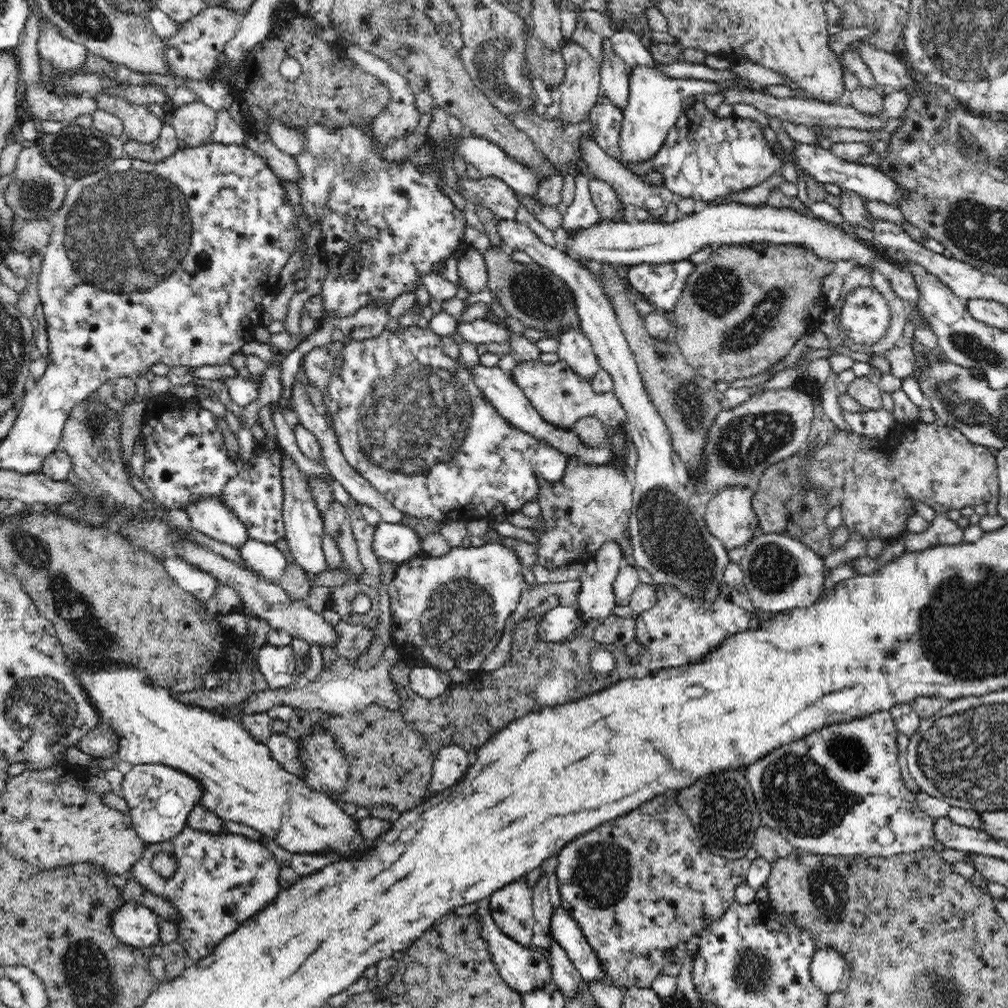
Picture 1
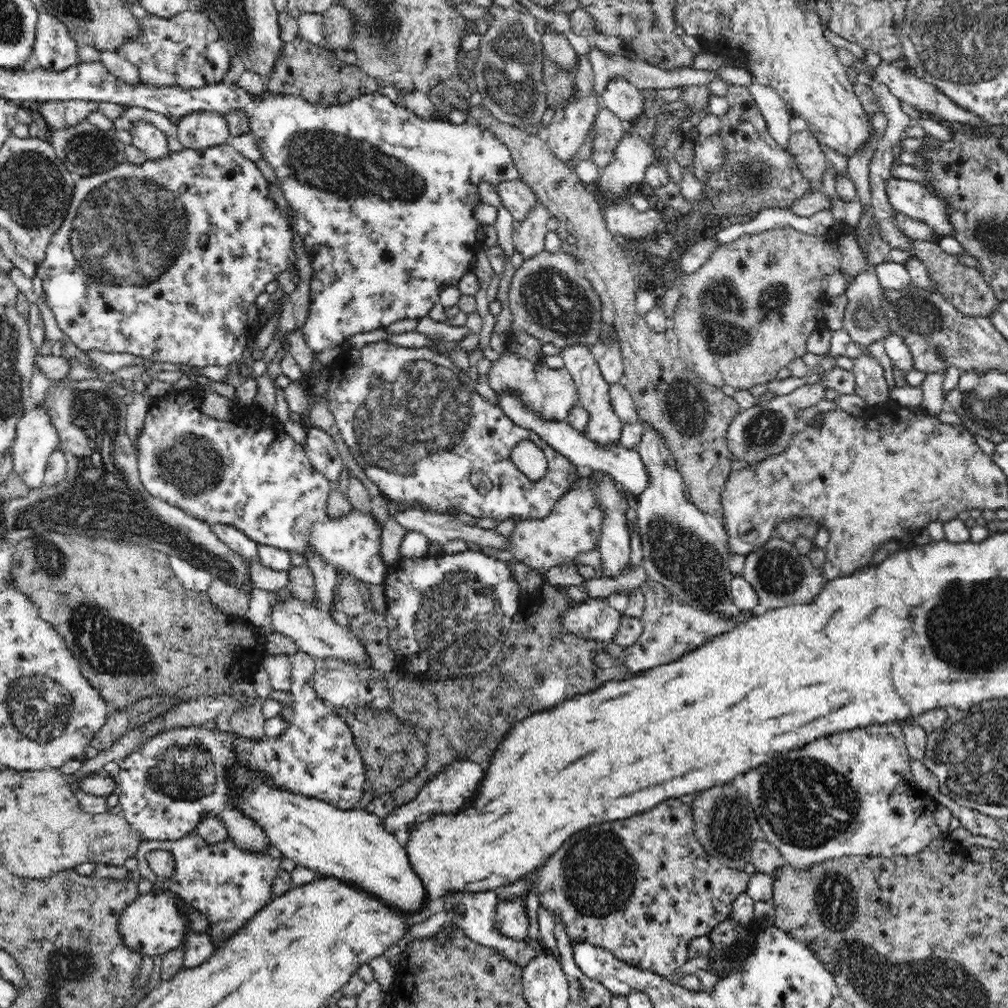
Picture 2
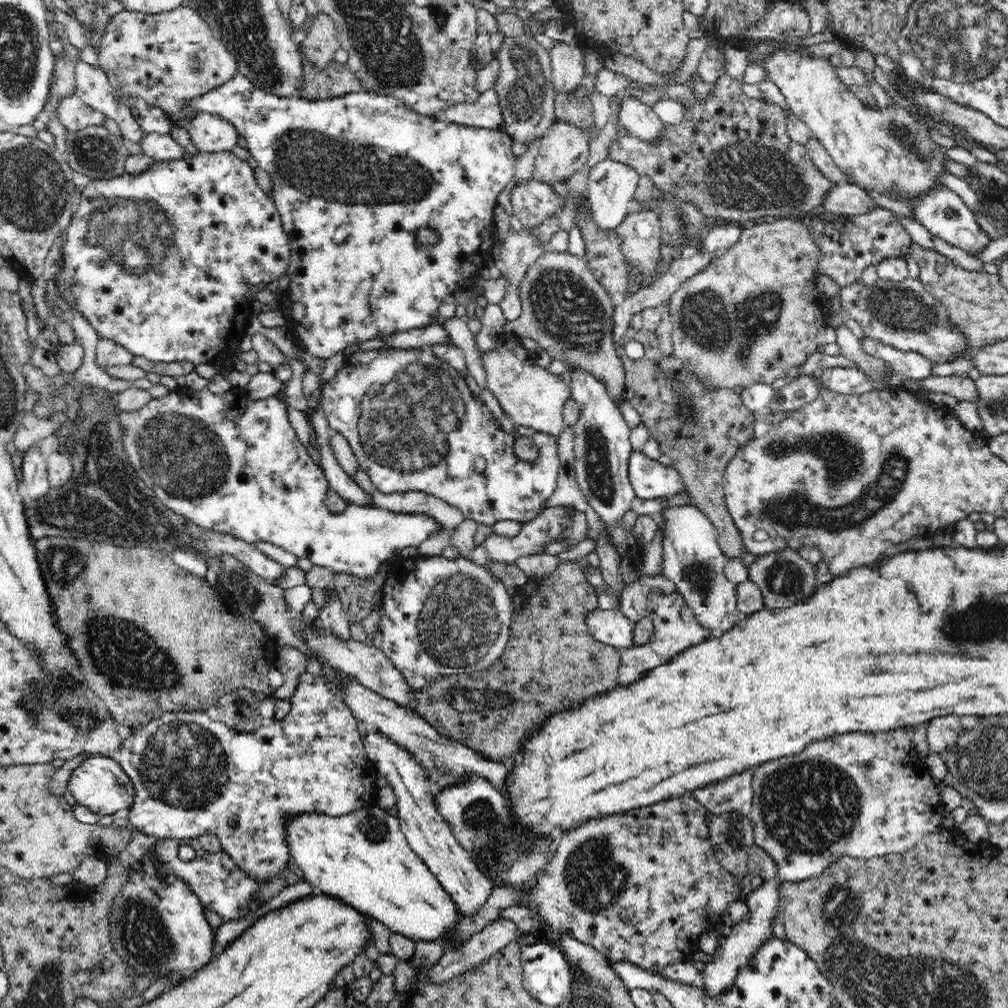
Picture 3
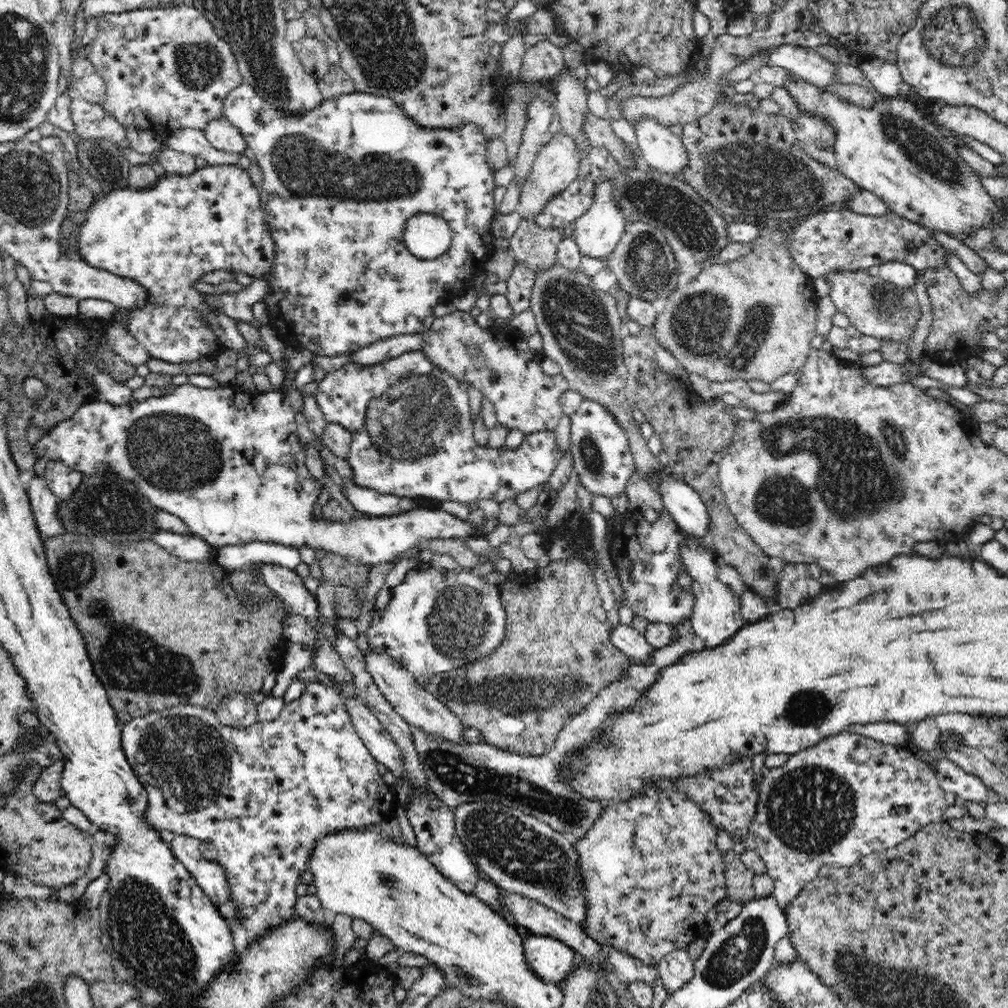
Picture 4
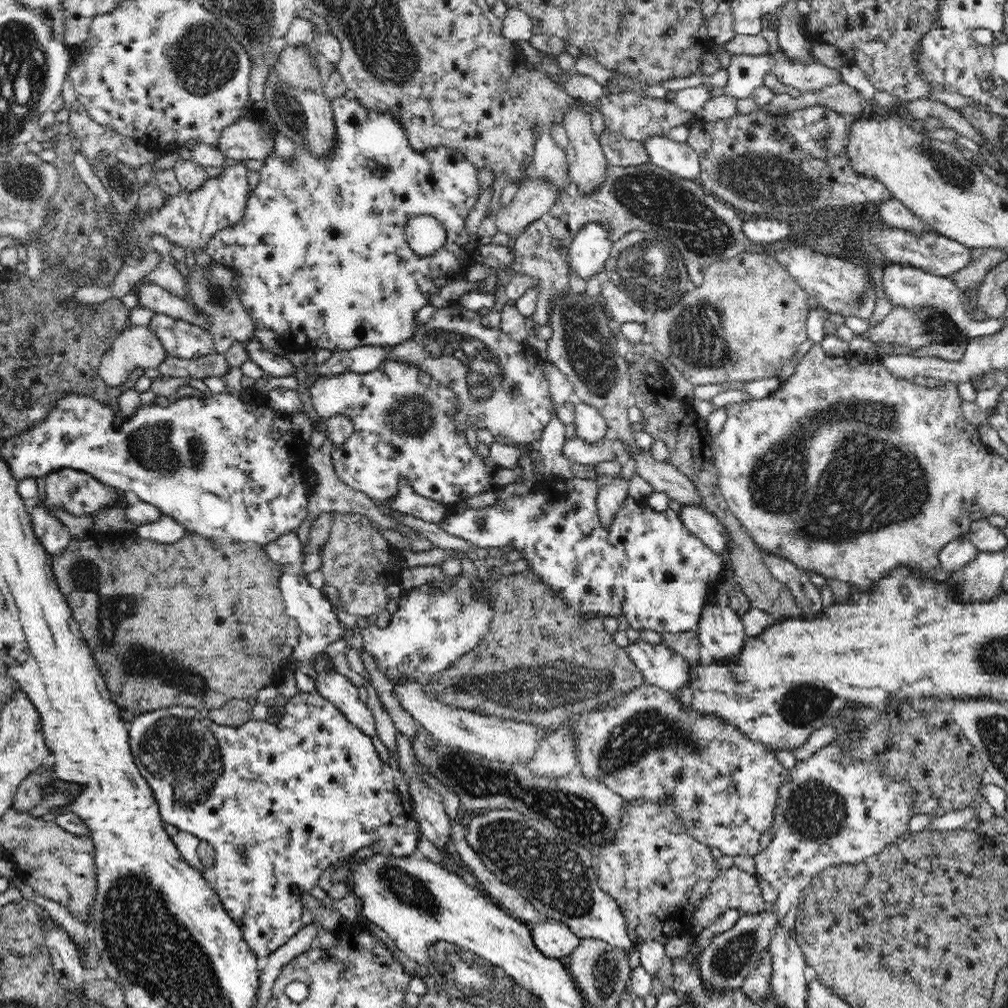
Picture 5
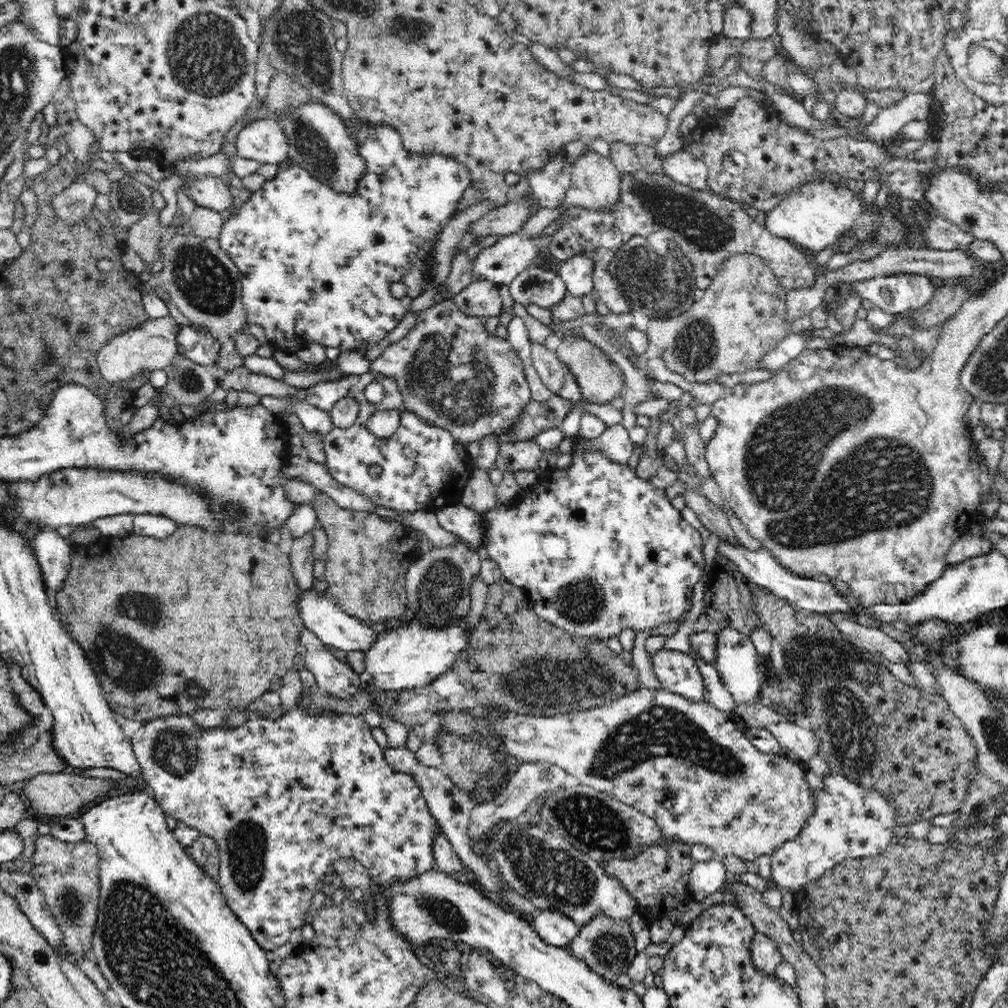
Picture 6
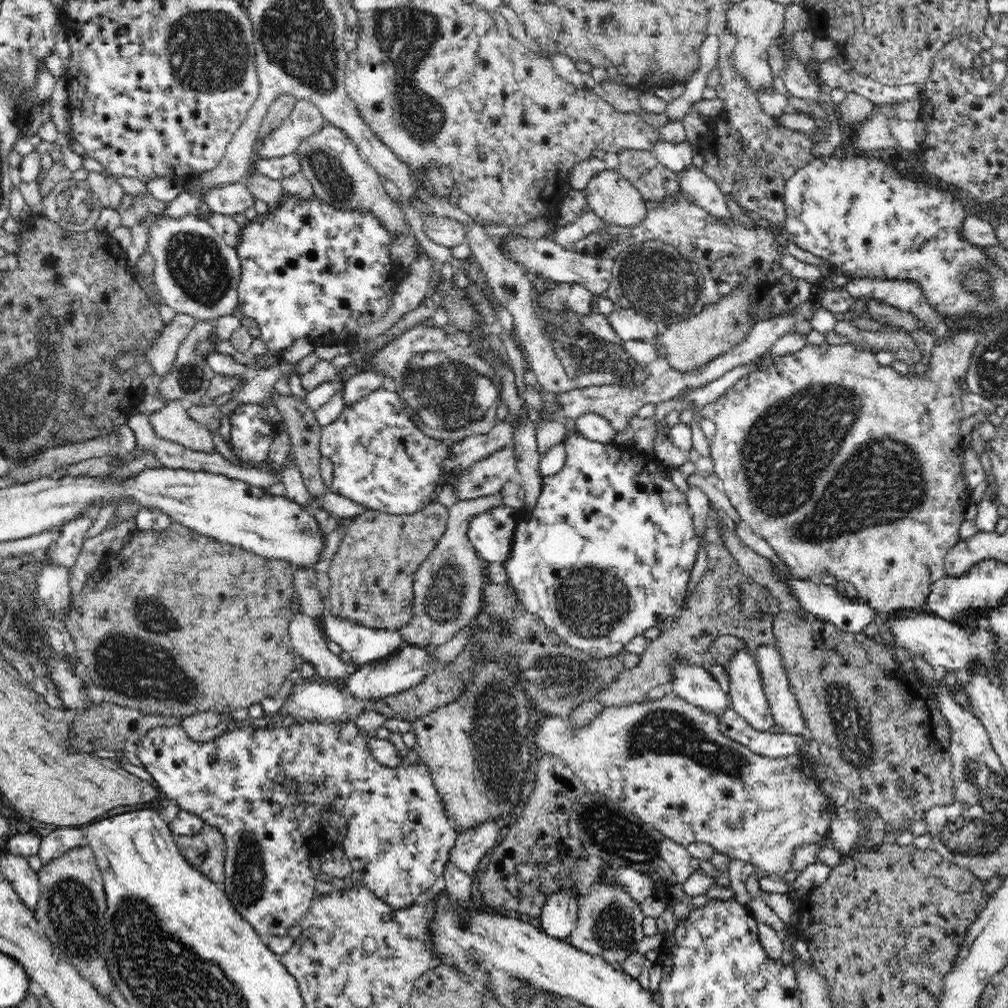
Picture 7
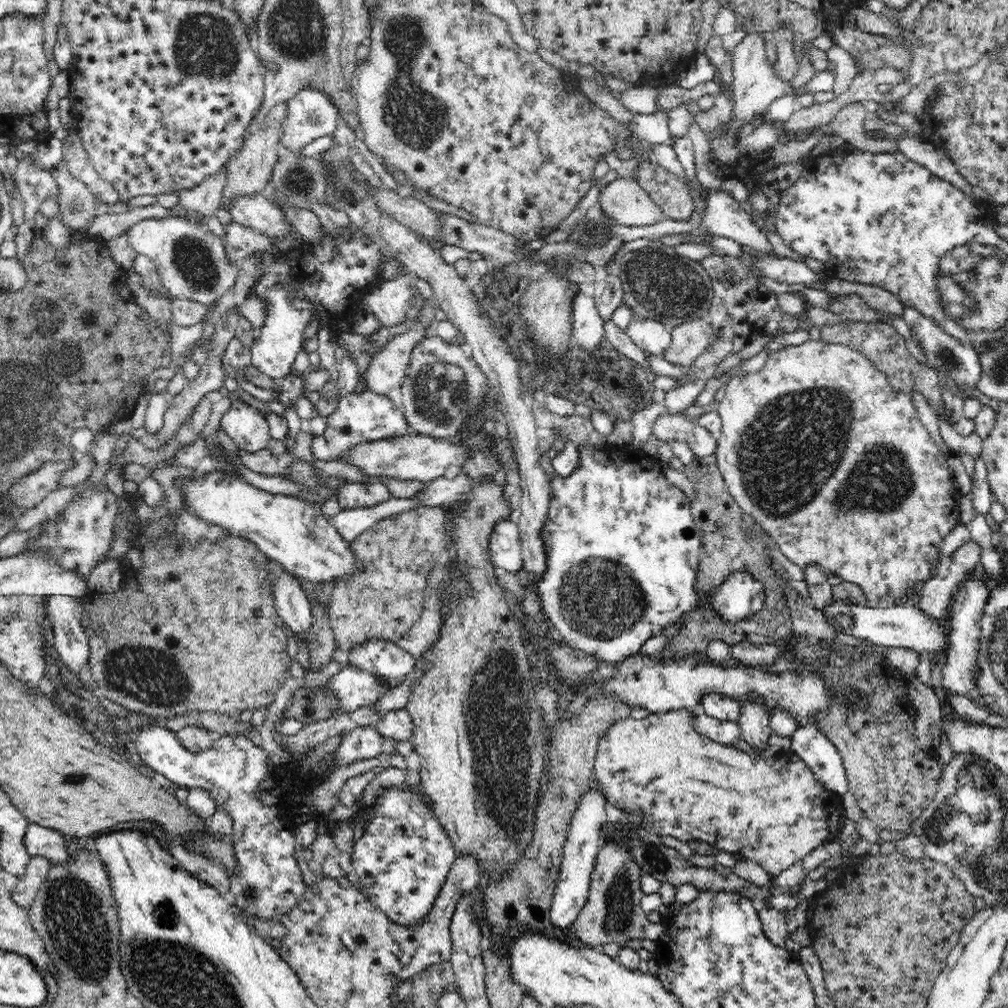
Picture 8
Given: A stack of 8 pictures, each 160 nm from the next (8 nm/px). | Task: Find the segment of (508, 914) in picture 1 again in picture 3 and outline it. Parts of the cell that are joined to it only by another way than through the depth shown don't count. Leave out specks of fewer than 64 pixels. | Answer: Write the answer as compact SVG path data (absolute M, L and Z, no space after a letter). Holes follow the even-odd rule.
M498 917L484 925L478 934L472 935L456 950L448 949L447 953L430 967L426 979L436 984L449 981L467 970L474 969L507 944L516 942L519 937L520 932L514 922Z

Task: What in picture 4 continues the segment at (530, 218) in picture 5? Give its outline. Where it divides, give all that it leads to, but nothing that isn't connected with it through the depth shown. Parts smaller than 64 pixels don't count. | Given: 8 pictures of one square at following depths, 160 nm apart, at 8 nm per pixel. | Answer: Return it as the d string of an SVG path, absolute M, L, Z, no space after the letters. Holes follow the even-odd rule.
M565 133L556 134L546 145L543 145L536 156L534 166L521 185L517 210L524 218L539 215L544 205L559 192L566 190L572 181L579 176L581 154L576 142Z

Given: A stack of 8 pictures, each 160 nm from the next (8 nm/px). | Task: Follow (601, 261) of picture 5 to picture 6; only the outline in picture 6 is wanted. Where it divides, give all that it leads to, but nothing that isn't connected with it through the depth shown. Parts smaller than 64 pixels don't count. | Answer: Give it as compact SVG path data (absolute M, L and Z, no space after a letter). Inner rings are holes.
M574 255L564 261L557 274L572 295L582 298L593 290L592 272L595 265L590 255Z

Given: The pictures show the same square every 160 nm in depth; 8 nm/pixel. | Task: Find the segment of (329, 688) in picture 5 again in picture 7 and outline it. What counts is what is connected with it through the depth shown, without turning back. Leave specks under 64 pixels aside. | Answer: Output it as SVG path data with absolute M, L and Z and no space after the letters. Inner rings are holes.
M295 611L288 620L288 635L295 653L315 666L316 677L346 678L356 667L344 663L328 650L328 640L323 637L316 622L305 613Z

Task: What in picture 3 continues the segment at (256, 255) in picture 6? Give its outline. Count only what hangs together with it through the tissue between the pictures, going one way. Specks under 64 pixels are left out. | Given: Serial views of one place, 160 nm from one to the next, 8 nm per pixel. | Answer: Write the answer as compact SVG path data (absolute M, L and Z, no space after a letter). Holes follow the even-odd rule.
M242 74L234 75L227 83L222 84L221 87L214 89L212 92L206 92L206 95L201 96L193 100L193 109L198 113L208 112L214 115L221 116L223 120L230 122L235 128L238 134L244 137L246 140L246 148L249 150L249 154L258 162L259 168L262 168L271 179L271 192L270 198L274 201L276 211L280 215L280 220L284 231L288 239L291 240L290 249L290 264L288 264L288 276L290 276L289 284L290 290L288 290L288 302L290 302L290 320L294 322L288 322L288 331L290 331L302 344L304 344L304 350L310 352L311 355L318 358L330 358L338 352L344 352L344 349L352 343L362 343L365 340L374 340L374 338L388 338L390 335L397 332L404 332L410 329L422 328L428 325L432 325L435 318L439 314L440 303L444 297L453 295L455 292L469 290L475 284L476 280L480 277L480 271L482 271L488 263L492 262L492 247L496 244L496 240L493 232L493 213L492 210L497 206L496 199L498 194L504 190L506 184L511 182L514 178L516 171L516 160L511 148L514 144L513 139L505 132L496 132L492 130L486 130L469 125L458 125L450 122L436 122L436 117L422 116L416 112L411 111L403 104L398 98L390 97L389 95L380 95L374 92L361 90L359 92L346 93L342 97L330 97L323 100L307 100L300 97L280 97L274 94L267 94L263 89L254 86L254 83ZM428 228L432 231L436 231L438 235L438 242L434 246L419 246L417 242L417 235L421 229Z

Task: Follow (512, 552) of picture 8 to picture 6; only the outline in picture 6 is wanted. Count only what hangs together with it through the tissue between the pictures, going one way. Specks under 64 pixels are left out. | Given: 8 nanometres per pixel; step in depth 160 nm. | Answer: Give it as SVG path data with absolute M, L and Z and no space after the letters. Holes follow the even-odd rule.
M458 502L456 505L437 508L434 510L434 514L444 530L460 536L465 542L473 544L480 551L484 550L481 513L470 510Z

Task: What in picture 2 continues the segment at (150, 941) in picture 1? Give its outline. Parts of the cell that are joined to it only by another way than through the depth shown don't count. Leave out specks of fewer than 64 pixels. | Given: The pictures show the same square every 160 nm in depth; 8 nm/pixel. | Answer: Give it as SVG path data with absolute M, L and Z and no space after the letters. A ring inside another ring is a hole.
M164 890L164 898L154 898L152 894L136 897L118 916L117 927L124 945L142 957L146 954L153 957L158 954L162 956L169 950L184 947L185 936L192 931L189 930L189 918L184 916L176 895L169 890Z

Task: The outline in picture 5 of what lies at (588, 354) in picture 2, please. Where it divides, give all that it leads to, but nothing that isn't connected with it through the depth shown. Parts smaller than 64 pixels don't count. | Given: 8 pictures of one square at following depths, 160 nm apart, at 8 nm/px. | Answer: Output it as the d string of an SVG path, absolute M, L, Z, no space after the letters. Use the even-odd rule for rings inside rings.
M579 401L575 405L575 430L575 436L590 444L600 442L610 433L602 413L592 405Z

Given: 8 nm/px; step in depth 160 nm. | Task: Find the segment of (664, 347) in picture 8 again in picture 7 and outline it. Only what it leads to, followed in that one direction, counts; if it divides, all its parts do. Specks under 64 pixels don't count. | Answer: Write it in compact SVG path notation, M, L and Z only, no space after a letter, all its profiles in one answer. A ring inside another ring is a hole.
M621 309L608 317L613 329L625 342L648 341L655 344L657 336L663 331L661 324L630 309Z

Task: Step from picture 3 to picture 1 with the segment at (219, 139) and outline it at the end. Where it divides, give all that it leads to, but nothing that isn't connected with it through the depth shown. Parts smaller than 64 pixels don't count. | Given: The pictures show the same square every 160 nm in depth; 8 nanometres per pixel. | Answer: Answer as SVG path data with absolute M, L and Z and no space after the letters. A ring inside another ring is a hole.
M194 101L174 109L171 125L177 138L184 141L187 147L198 147L210 142L216 127L217 113L201 101Z

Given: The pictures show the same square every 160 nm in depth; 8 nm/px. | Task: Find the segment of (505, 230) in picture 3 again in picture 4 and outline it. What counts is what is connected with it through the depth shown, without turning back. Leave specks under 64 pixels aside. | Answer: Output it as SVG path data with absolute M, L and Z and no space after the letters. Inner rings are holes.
M516 261L511 277L505 282L507 291L505 297L514 315L529 313L531 305L531 292L535 274L530 271L528 265Z

